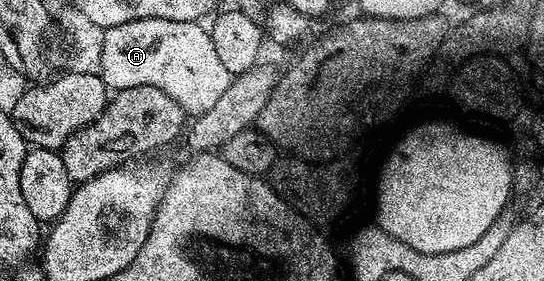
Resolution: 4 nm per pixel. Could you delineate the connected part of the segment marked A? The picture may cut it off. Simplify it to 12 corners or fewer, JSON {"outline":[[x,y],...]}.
{"outline":[[198,22],[108,27],[112,92],[153,85],[194,117],[233,76]]}

